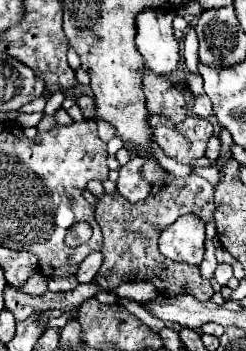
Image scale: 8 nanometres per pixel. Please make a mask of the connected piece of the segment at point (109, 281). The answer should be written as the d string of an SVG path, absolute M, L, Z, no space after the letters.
M192 173L190 177L174 177L170 183L166 183L164 187L160 187L158 195L150 195L148 199L140 201L140 203L128 203L122 195L104 195L102 199L98 199L96 205L96 221L104 233L104 263L98 271L98 275L94 277L94 281L102 287L112 291L114 287L118 287L120 283L126 281L152 281L160 293L168 293L168 295L176 295L184 291L184 285L188 287L186 293L208 301L214 295L214 289L210 285L210 281L200 277L200 271L196 265L188 265L188 263L176 263L176 261L168 261L156 245L156 239L160 235L162 229L166 229L172 225L180 215L192 213L196 215L200 221L214 221L214 212L216 205L214 202L215 189L202 177L198 177L196 173Z

